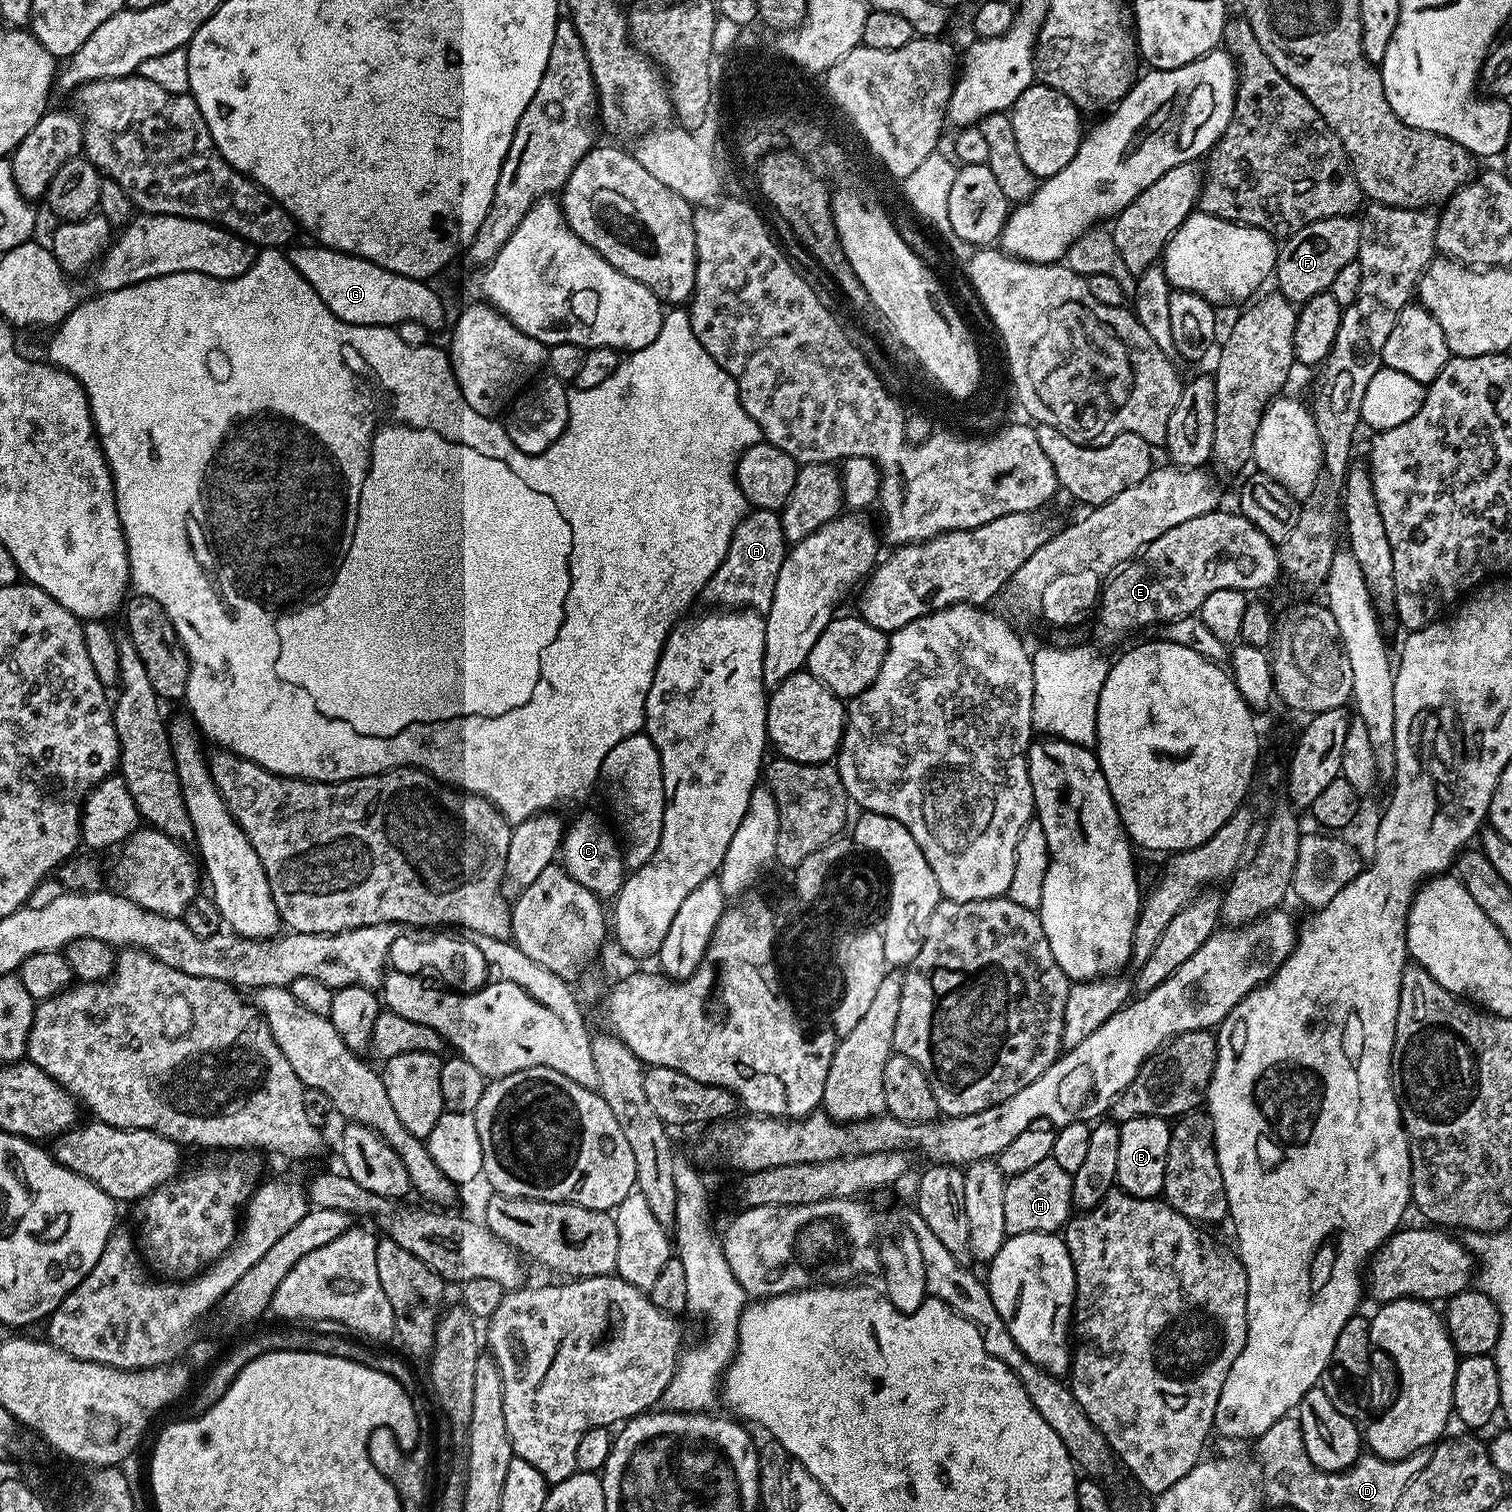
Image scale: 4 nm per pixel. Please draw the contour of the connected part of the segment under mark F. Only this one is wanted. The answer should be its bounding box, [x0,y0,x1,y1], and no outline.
[1274,215,1360,306]

